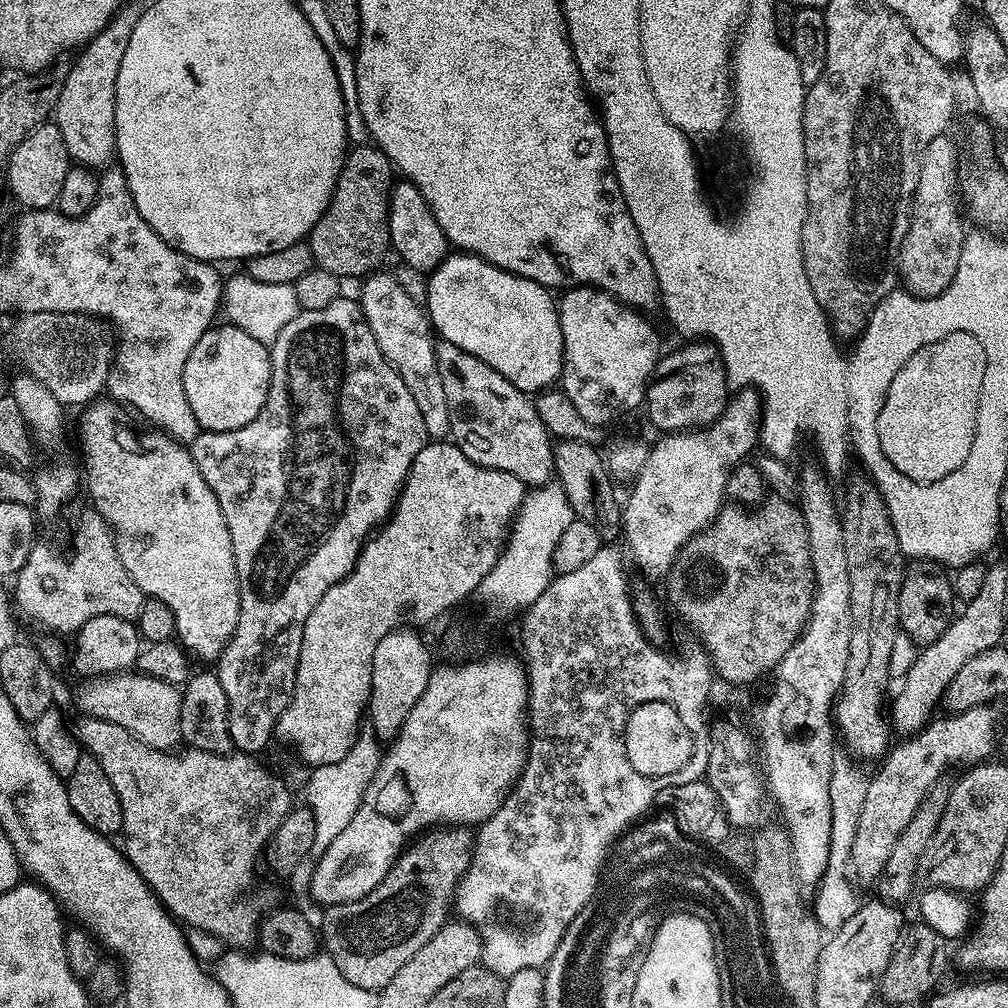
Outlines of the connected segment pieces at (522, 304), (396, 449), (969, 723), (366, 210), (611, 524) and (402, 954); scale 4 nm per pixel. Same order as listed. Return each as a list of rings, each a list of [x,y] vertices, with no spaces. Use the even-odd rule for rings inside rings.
[[[461,251],[445,256],[444,261],[430,273],[427,280],[426,315],[439,339],[466,350],[466,354],[482,358],[486,366],[498,370],[498,374],[502,374],[502,378],[509,380],[519,392],[539,394],[559,381],[560,371],[564,369],[560,309],[553,293],[543,284],[502,270],[486,262],[481,256],[470,256]]]
[[[341,298],[330,302],[322,310],[302,310],[278,334],[278,338],[270,346],[272,358],[272,377],[268,387],[268,397],[264,408],[254,418],[254,422],[248,422],[238,430],[229,432],[205,432],[200,431],[193,438],[190,451],[198,470],[202,470],[202,478],[210,490],[218,498],[218,506],[222,506],[222,514],[226,518],[226,526],[230,530],[232,549],[234,550],[234,562],[238,570],[238,582],[240,583],[240,617],[238,626],[225,646],[214,671],[216,677],[222,682],[222,690],[226,690],[226,702],[228,703],[228,725],[230,726],[230,738],[233,749],[244,754],[260,754],[260,751],[274,740],[276,723],[282,718],[290,698],[294,694],[296,685],[296,671],[298,670],[298,658],[302,650],[302,630],[306,626],[306,618],[310,618],[310,610],[322,602],[322,594],[330,590],[356,564],[364,543],[387,521],[392,515],[392,509],[400,489],[404,487],[404,479],[408,477],[410,466],[416,455],[422,451],[430,437],[426,430],[426,422],[422,422],[422,414],[418,411],[418,402],[414,402],[414,394],[406,390],[406,382],[390,366],[390,362],[378,350],[378,342],[374,342],[374,334],[370,334],[370,326],[364,321],[364,315],[359,303],[355,299]]]
[[[979,704],[965,712],[945,715],[945,720],[933,719],[913,738],[903,739],[883,757],[884,765],[877,770],[876,777],[868,780],[854,837],[850,868],[857,881],[872,882],[882,874],[894,842],[910,826],[914,810],[918,810],[931,788],[941,783],[947,768],[955,764],[975,766],[991,757],[988,755],[996,748],[996,731],[1000,728],[1000,716],[994,709],[992,704]]]
[[[371,143],[353,147],[344,157],[328,209],[306,237],[316,259],[316,267],[341,278],[364,278],[381,267],[380,259],[390,252],[388,196],[394,183],[392,175],[394,169],[388,155]]]
[[[561,439],[552,449],[552,467],[561,490],[570,502],[575,519],[584,520],[590,526],[599,528],[601,533],[608,534],[621,527],[622,504],[619,499],[616,501],[616,492],[612,489],[614,480],[605,457],[596,452],[599,451],[586,442]]]
[[[437,827],[421,835],[411,846],[405,847],[400,857],[392,863],[392,868],[383,882],[374,886],[374,890],[370,890],[366,898],[358,898],[358,902],[349,904],[334,904],[323,909],[324,921],[318,924],[323,951],[350,983],[369,990],[385,988],[390,978],[394,978],[398,970],[402,970],[402,966],[406,966],[406,962],[410,962],[410,958],[414,958],[414,954],[418,954],[418,950],[422,950],[422,946],[426,946],[426,942],[430,942],[434,934],[438,934],[438,930],[444,927],[449,919],[456,886],[472,860],[473,847],[474,836],[467,827]]]

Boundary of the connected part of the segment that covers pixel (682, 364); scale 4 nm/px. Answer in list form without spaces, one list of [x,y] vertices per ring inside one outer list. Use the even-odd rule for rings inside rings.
[[[696,338],[691,342],[684,342],[681,348],[672,353],[661,355],[656,362],[655,373],[644,395],[643,411],[648,411],[648,420],[664,434],[682,432],[685,430],[700,430],[712,423],[726,407],[724,388],[729,387],[728,375],[716,345],[703,339]]]

